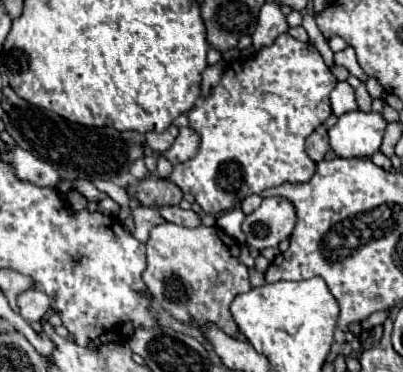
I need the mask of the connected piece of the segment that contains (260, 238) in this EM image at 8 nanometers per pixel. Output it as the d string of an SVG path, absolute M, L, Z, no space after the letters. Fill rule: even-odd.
M266 197L262 205L244 219L242 231L246 235L246 243L262 251L266 247L278 247L282 239L290 237L294 225L294 205L284 197Z

